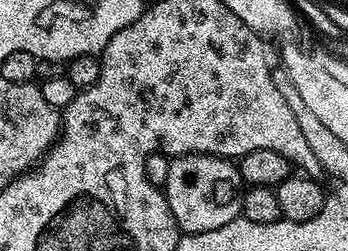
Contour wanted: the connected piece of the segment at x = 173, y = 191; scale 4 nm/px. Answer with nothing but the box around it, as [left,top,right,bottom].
[162,153,245,235]

